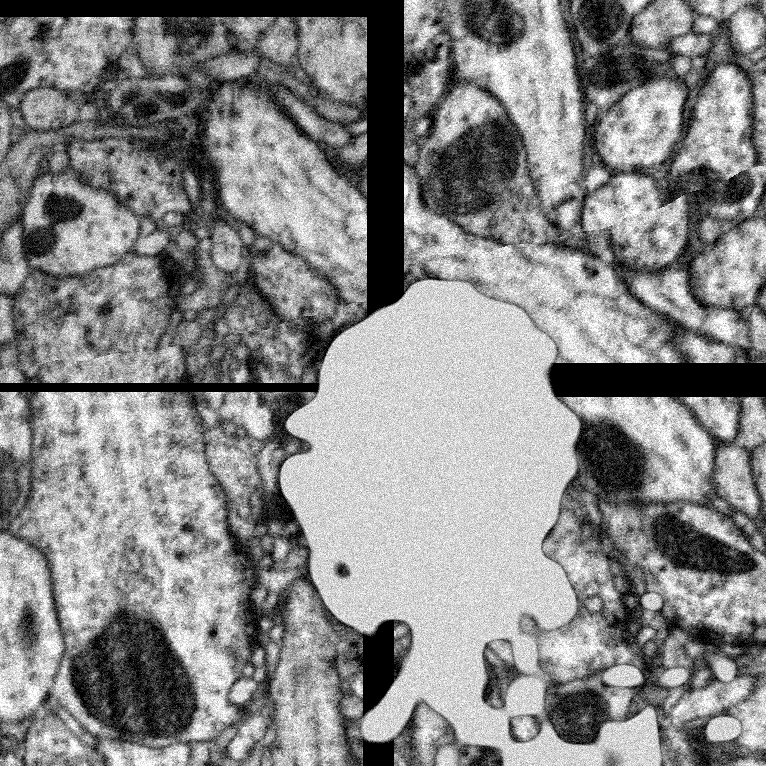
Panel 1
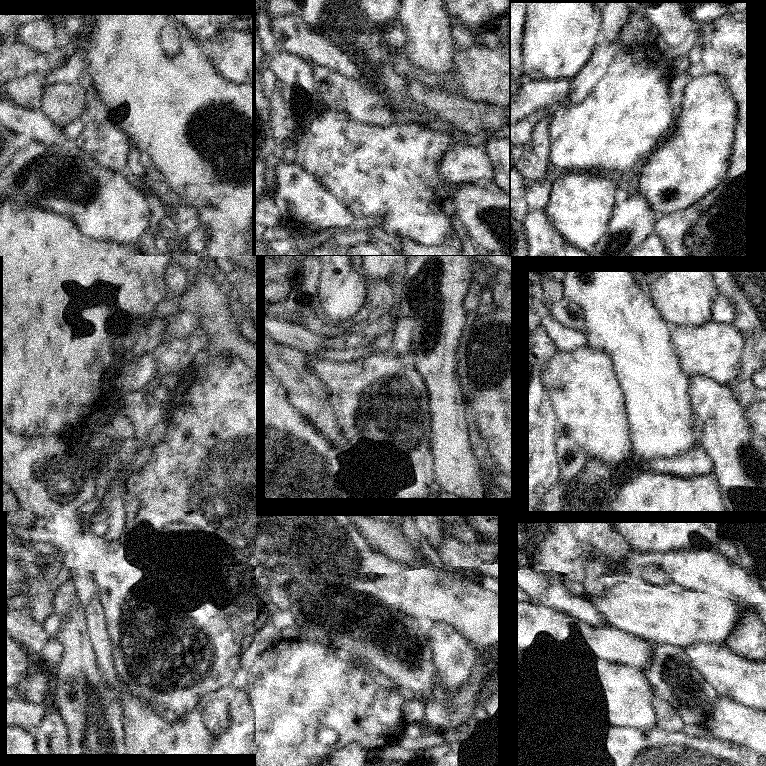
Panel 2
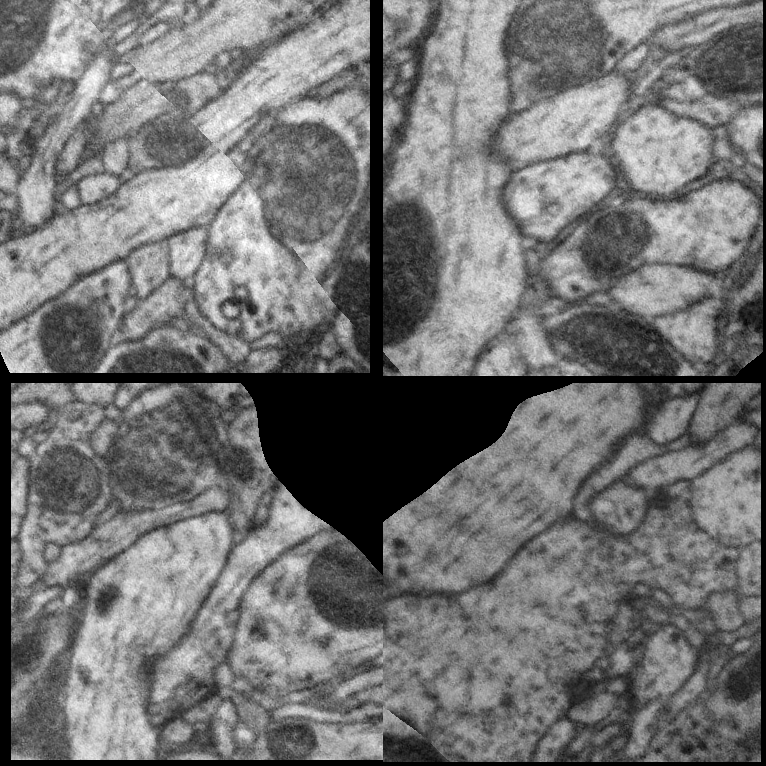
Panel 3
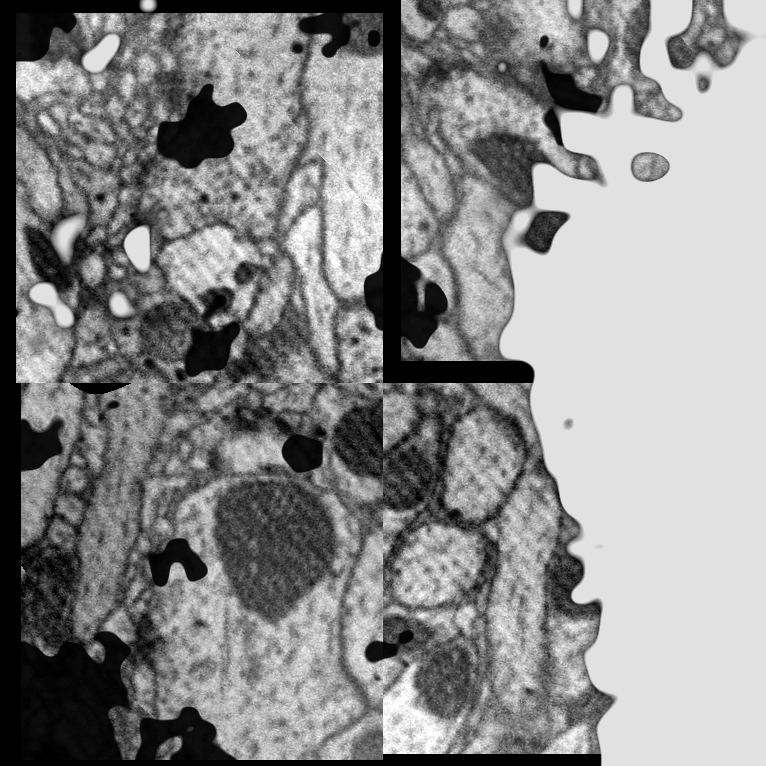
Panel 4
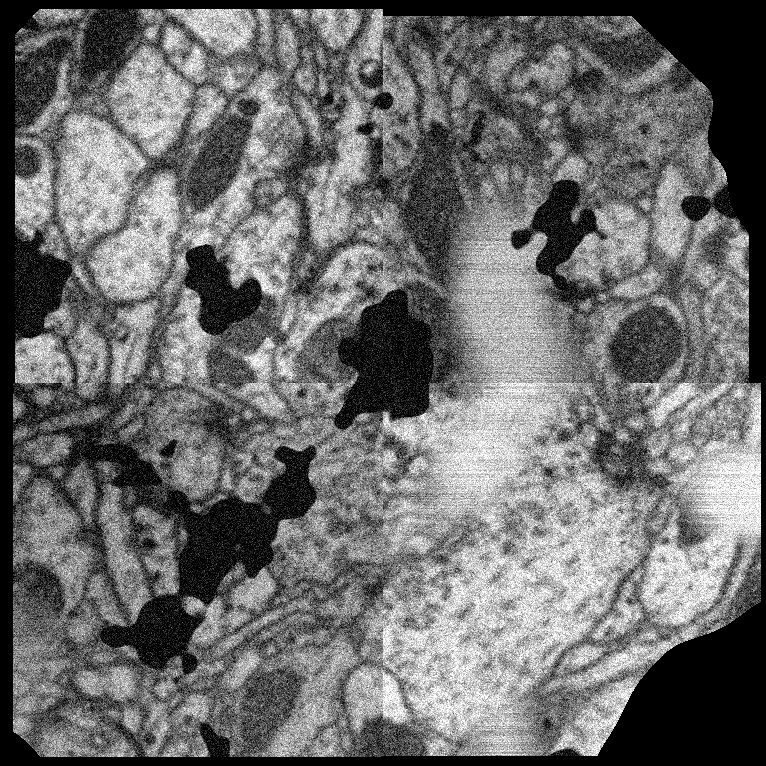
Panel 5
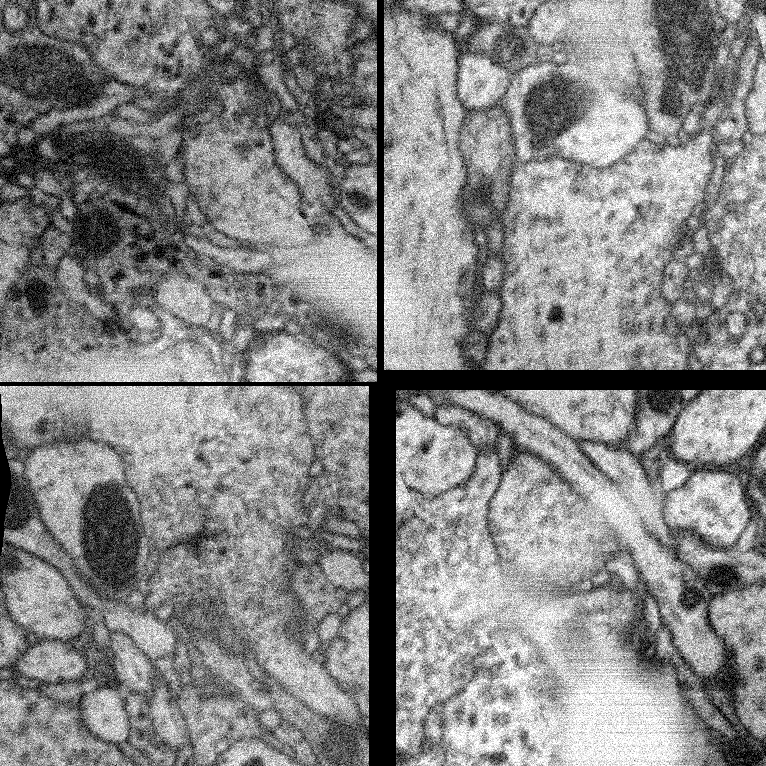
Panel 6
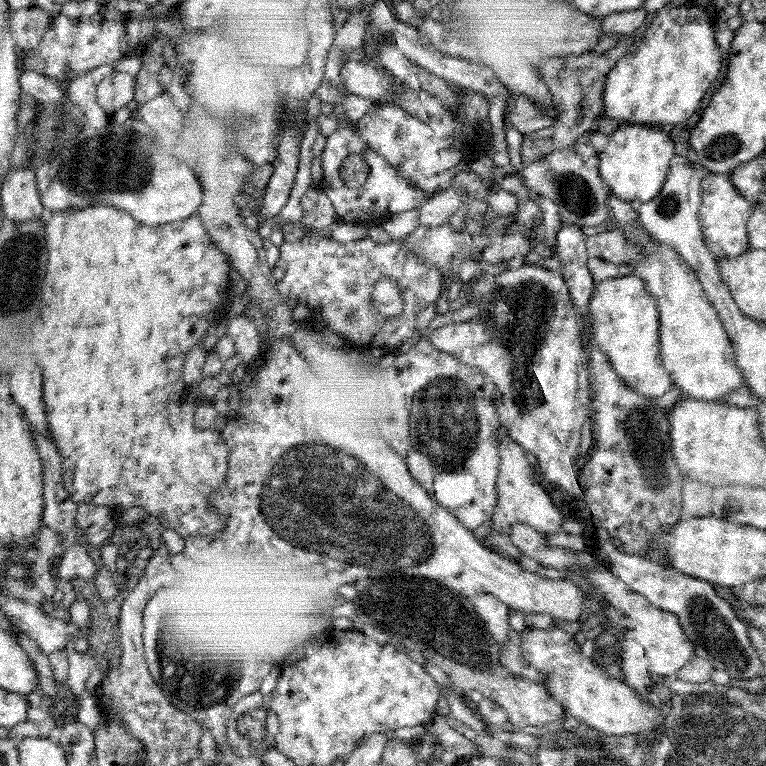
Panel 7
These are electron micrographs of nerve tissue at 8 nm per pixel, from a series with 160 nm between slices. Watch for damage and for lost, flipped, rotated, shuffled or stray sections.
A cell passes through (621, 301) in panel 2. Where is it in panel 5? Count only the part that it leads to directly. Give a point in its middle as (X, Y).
(98, 165)

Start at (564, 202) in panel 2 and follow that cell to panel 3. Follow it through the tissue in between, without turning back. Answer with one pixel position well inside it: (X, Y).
(545, 198)

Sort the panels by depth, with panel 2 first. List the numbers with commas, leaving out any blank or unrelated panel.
2, 7, 5, 6, 1, 4, 3

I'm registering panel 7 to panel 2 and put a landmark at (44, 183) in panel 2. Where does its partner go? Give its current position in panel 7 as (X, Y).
(102, 164)

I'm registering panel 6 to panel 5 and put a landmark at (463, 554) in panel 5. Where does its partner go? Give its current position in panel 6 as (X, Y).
(642, 291)

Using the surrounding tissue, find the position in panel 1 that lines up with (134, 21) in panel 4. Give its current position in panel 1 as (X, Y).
(233, 451)

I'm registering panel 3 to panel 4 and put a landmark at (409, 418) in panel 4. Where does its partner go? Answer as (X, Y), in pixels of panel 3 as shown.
(592, 269)

